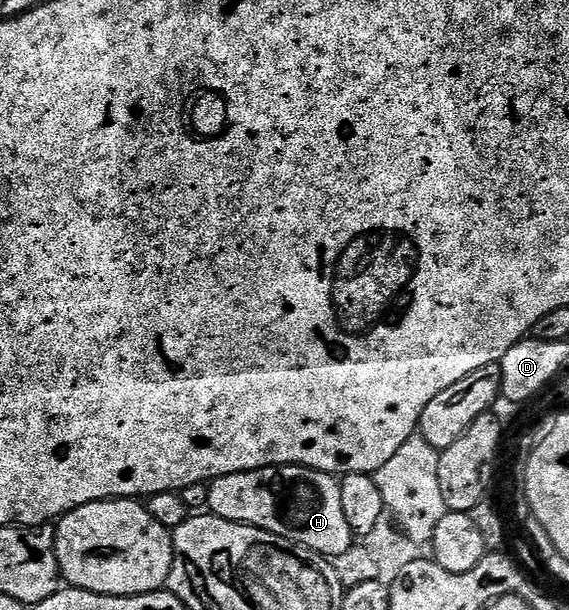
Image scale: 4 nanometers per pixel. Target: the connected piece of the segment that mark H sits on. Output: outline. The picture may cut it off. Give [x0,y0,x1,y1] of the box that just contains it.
[208,465,356,557]

